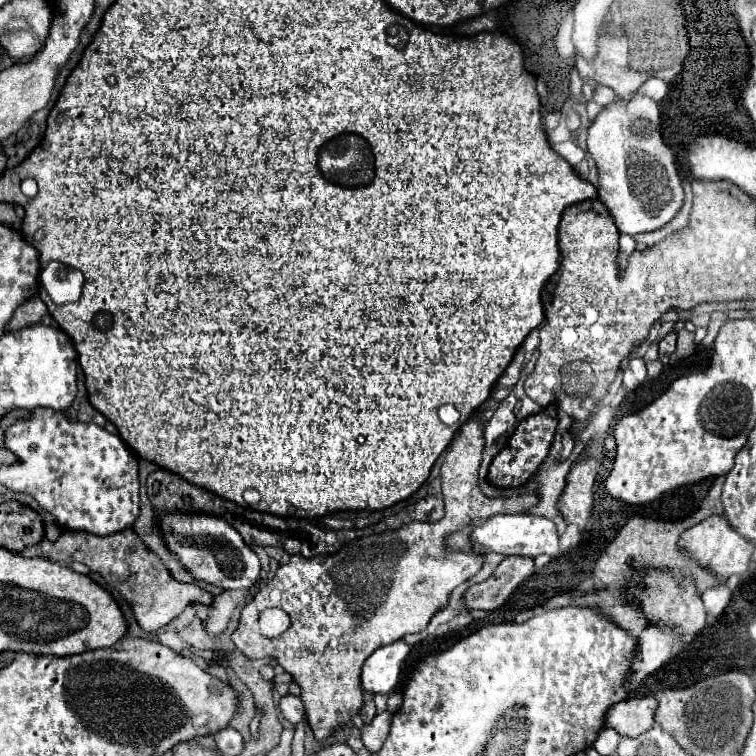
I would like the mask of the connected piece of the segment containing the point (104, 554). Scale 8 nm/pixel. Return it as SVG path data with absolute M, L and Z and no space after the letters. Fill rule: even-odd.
M127 528L125 532L115 532L113 536L63 530L61 536L54 542L45 540L45 558L63 566L69 566L71 562L83 562L93 572L99 572L105 578L105 582L115 590L119 590L119 594L131 604L139 626L147 632L157 632L159 628L169 624L191 602L205 606L213 602L213 596L201 590L199 586L175 582L169 570L163 566L163 562L143 544L143 540L135 534L133 528ZM119 562L121 566L117 566ZM119 568L127 568L127 570L121 572Z

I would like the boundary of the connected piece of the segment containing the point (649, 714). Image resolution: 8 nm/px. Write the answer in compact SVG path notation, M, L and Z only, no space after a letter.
M643 696L643 698L629 698L623 702L613 704L603 718L605 728L613 728L621 736L635 738L649 730L653 722L653 712L657 704L653 696Z

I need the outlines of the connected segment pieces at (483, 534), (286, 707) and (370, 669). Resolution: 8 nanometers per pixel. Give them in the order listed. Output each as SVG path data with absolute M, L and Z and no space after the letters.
M495 514L493 518L485 520L471 532L471 542L479 544L483 548L489 548L491 552L499 552L503 556L529 556L535 558L539 554L557 554L559 552L559 536L557 526L553 520L543 516L531 516L531 514Z
M291 694L285 696L285 698L281 700L279 708L281 708L285 720L291 722L291 724L299 724L299 722L305 718L303 702L301 702L301 698L297 698L297 696L291 696Z
M393 642L377 648L363 664L361 686L369 694L389 694L399 684L405 660L411 648L405 642Z

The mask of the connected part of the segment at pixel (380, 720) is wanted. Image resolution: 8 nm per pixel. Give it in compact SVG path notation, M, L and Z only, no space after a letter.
M389 712L377 714L369 724L361 726L361 740L363 740L363 744L369 752L379 752L381 750L381 746L387 740L389 726L391 726L391 714Z

